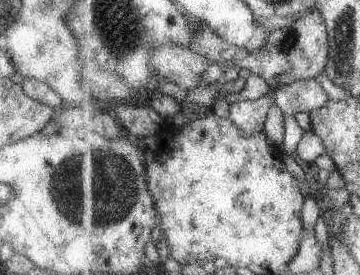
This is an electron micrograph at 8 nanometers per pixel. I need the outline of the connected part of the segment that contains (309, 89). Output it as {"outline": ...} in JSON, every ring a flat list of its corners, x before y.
{"outline":[[314,77,284,85,277,88,271,95,277,111,290,115,311,113,313,110,326,106,326,103,330,101,322,84,316,82]]}

